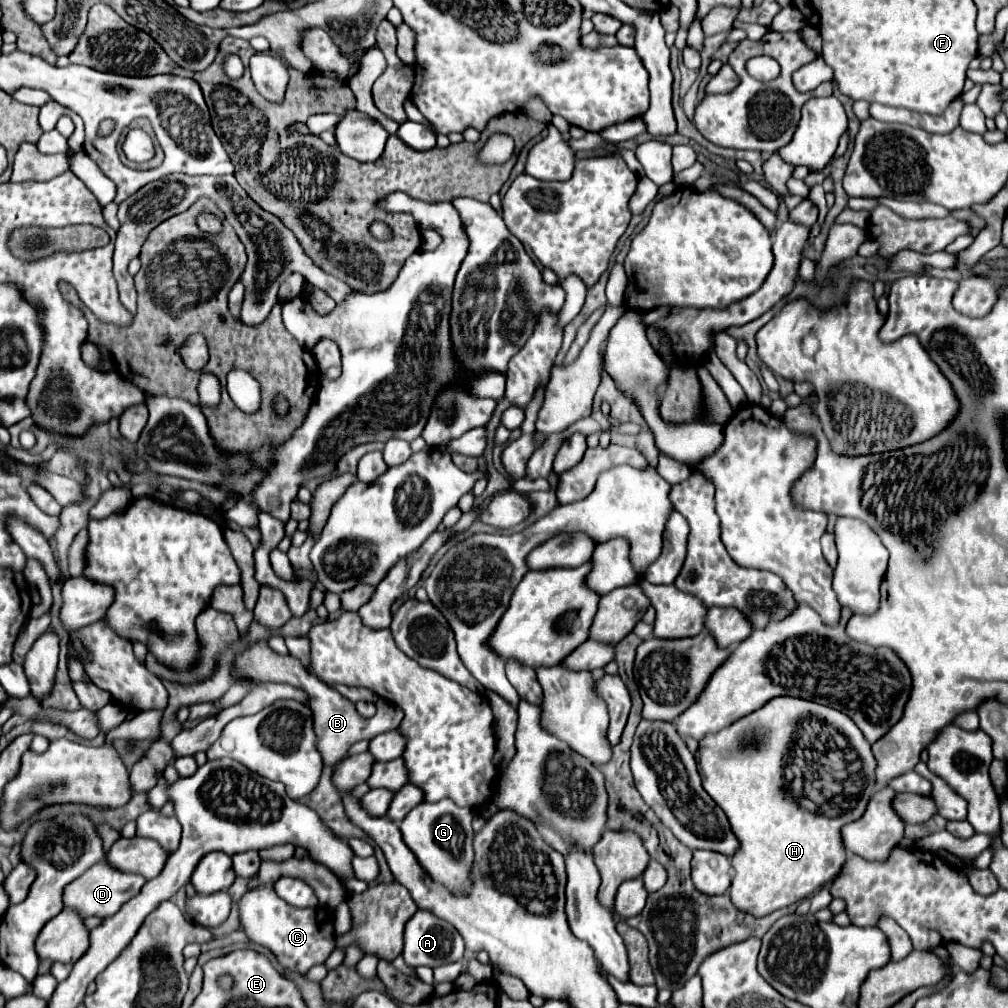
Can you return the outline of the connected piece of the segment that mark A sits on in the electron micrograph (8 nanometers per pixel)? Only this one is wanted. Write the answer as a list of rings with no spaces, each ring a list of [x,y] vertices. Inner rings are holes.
[[[418,909],[408,919],[408,923],[404,927],[404,951],[402,951],[402,957],[408,967],[416,969],[420,965],[426,965],[426,967],[434,969],[444,963],[460,961],[462,955],[464,955],[464,941],[460,937],[460,933],[450,923],[446,923],[444,919],[436,917],[430,911],[424,911],[424,909]]]

